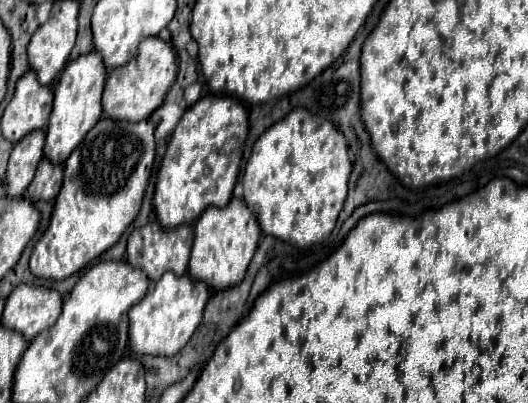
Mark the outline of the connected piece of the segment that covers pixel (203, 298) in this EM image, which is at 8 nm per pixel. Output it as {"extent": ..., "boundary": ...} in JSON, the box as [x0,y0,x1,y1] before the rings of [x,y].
{"extent":[129,274,209,356],"boundary":[[[163,274],[163,278],[153,286],[153,290],[143,298],[143,302],[135,304],[129,310],[131,352],[135,356],[173,356],[175,352],[179,352],[199,326],[207,300],[209,290],[207,286],[203,286],[203,282],[193,280],[189,274]]]}

